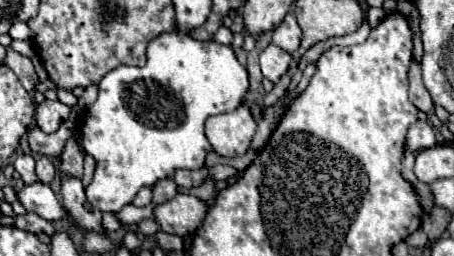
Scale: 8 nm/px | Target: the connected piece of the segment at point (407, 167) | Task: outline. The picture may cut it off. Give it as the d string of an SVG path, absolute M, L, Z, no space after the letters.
M405 152L405 160L403 160L403 176L405 176L411 184L417 182L417 178L415 178L415 174L413 174L413 162L415 162L415 156L413 156L411 152Z

